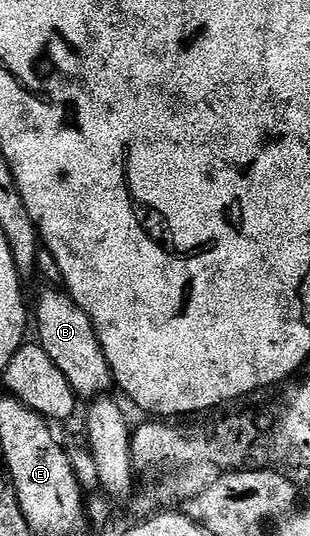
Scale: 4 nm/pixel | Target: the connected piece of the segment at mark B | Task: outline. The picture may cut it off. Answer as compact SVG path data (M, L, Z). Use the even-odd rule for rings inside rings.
M45 287L42 290L37 297L35 329L37 325L43 351L47 351L47 355L51 355L51 363L55 363L59 371L63 371L63 376L67 378L67 383L71 383L78 398L96 399L106 396L110 392L109 388L114 388L115 382L91 319L87 319L85 312L60 288Z

